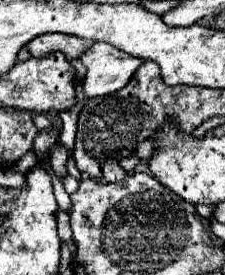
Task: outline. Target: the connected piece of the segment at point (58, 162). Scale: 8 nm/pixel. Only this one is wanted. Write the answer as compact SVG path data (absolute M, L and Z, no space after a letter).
M59 142L59 144L55 144L53 148L51 148L51 152L49 152L49 156L47 156L47 160L51 162L51 166L53 166L53 170L55 170L55 174L57 176L63 176L63 174L67 174L67 170L65 170L65 162L67 162L67 158L71 156L71 152Z

